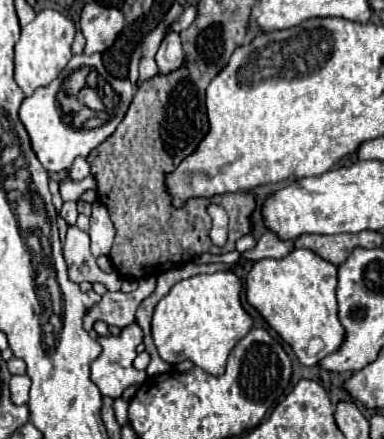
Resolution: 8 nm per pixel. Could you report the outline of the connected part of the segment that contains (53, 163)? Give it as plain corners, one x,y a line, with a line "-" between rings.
101,57
101,67
100,67
100,69
96,69
96,70
97,70
98,74
101,75
107,83
111,84
111,87
119,95
120,99
127,100
127,101
123,101
123,103
119,103
119,105
117,105
117,109
115,109
115,115
113,115
113,117
111,117
111,119
109,119
109,121
105,121
105,123
103,123
103,125
101,125
101,127
95,127
95,129
77,129
77,127
73,127
73,125
71,125
71,123
69,123
69,121
67,121
67,115
65,115
65,109
63,109
63,105
61,105
61,99
59,99
59,93
61,93
61,89
63,89
63,81
61,81
61,77
59,77
59,79
55,79
55,81
53,81
53,83
51,83
51,85
47,85
47,87
39,87
39,89
37,89
37,91
35,91
35,93
33,93
33,95
31,95
31,97
25,97
25,99
23,99
23,103
21,103
21,109
19,109
19,117
21,117
21,121
23,121
23,125
25,125
25,129
27,129
27,133
29,133
29,137
31,137
31,147
33,147
33,151
35,151
35,155
37,155
37,159
39,159
39,161
41,161
41,165
43,165
43,167
45,167
45,169
47,169
47,171
49,171
49,173
57,173
57,171
65,171
65,169
69,169
69,167
71,167
71,163
73,163
73,161
75,161
75,157
87,157
87,155
89,155
89,153
91,153
91,151
93,151
93,149
95,149
95,147
99,147
99,145
101,145
101,143
103,143
103,141
105,141
105,139
107,139
107,137
109,137
109,135
113,135
113,133
115,133
115,129
117,129
117,125
119,125
119,123
121,123
121,119
123,119
123,115
126,114
126,112
133,100
133,97
136,92
135,86
128,79
117,79
117,78
111,76
108,73
108,71
106,70
105,66
102,66
102,57

